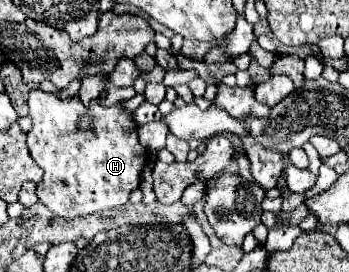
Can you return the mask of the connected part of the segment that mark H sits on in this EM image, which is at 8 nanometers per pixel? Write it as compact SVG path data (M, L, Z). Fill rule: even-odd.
M38 89L30 91L28 107L32 117L28 151L44 169L42 181L36 185L36 195L54 215L74 219L128 201L128 195L140 183L140 171L146 163L146 149L138 141L138 127L132 113L122 111L120 103L104 107L98 99L92 99L90 105L84 105L78 97L60 101L58 95ZM84 115L94 119L94 127L88 131L78 127Z

